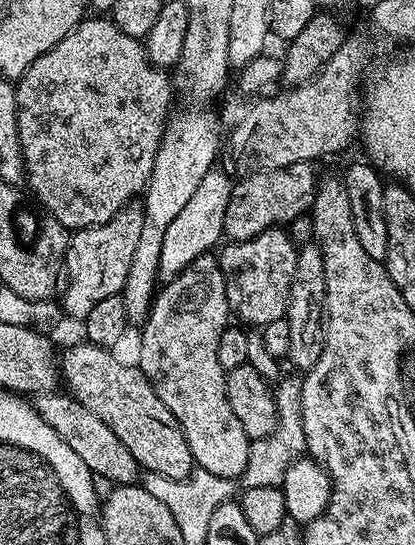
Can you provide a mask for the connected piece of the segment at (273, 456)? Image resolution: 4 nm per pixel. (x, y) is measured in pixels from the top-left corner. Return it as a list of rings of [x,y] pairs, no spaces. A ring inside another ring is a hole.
[[[290,372],[287,378],[286,375],[279,377],[273,387],[278,423],[268,436],[251,441],[248,468],[244,475],[246,486],[281,486],[288,468],[292,468],[292,464],[306,454],[304,416],[302,415],[302,380],[301,373]]]

